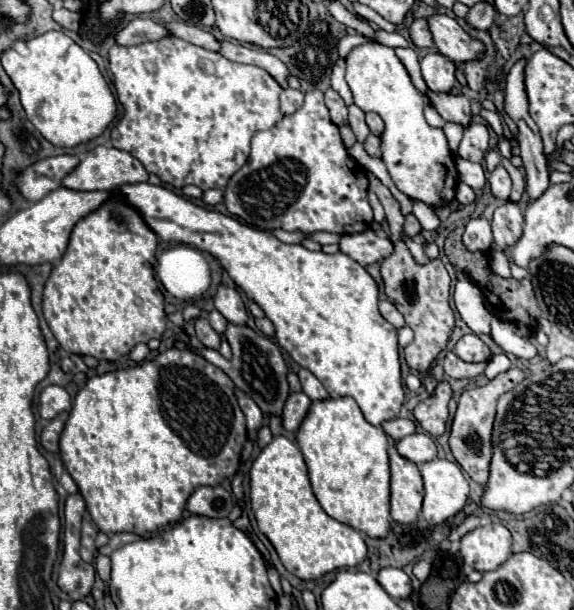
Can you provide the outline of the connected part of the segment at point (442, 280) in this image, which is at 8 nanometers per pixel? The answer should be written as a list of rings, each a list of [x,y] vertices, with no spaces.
[[[369,174],[369,190],[373,190],[379,198],[379,202],[385,208],[385,216],[391,228],[391,242],[393,242],[393,252],[381,262],[381,276],[383,276],[383,286],[387,298],[395,304],[395,308],[403,314],[405,324],[415,332],[415,338],[411,344],[405,346],[405,360],[411,370],[417,372],[427,372],[431,362],[437,358],[437,354],[447,346],[449,336],[455,328],[454,311],[449,306],[449,288],[451,288],[451,278],[443,266],[441,260],[431,260],[429,264],[417,264],[413,254],[403,242],[403,224],[405,216],[401,214],[399,202],[393,198],[387,186],[383,186],[373,174]]]

